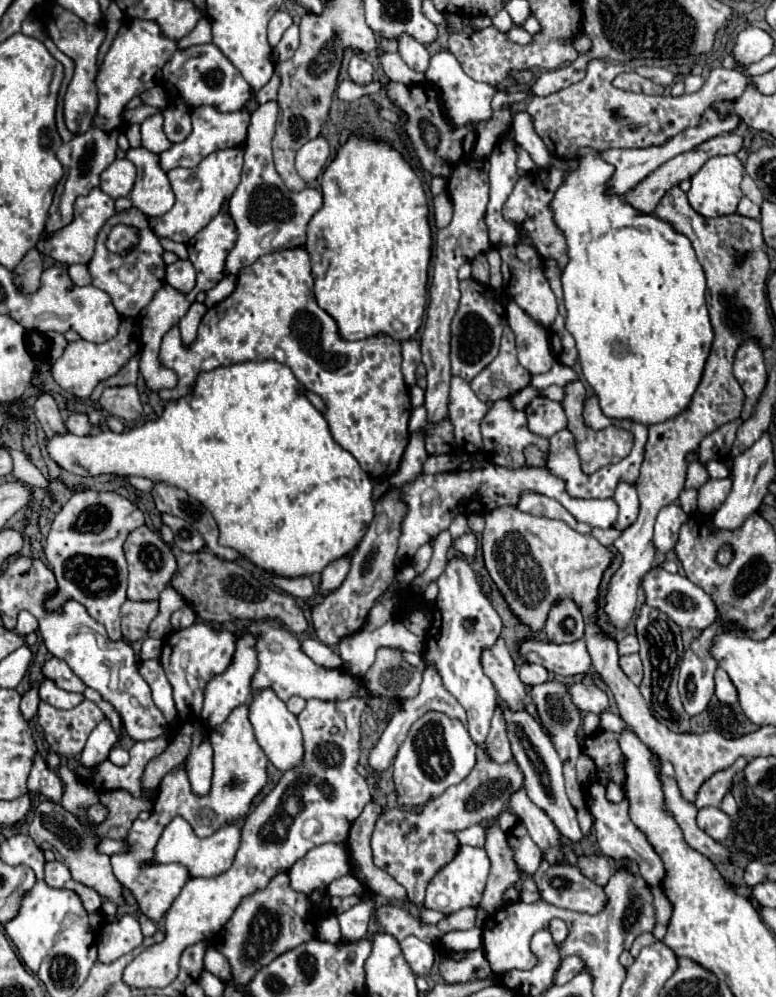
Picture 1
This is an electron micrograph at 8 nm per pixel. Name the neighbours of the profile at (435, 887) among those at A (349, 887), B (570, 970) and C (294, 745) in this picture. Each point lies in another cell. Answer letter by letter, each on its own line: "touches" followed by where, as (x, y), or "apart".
A: apart
B: apart
C: apart

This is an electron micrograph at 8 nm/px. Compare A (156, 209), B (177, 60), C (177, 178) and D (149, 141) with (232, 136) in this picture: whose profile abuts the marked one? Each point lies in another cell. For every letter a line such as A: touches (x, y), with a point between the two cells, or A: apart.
A: touches (160, 164)
B: touches (217, 108)
C: touches (204, 158)
D: touches (166, 150)

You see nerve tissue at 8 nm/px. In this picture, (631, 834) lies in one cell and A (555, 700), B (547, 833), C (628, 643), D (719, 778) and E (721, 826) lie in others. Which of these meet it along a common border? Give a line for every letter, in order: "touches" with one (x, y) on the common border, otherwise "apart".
A: touches (583, 796)
B: apart
C: apart
D: apart
E: apart

